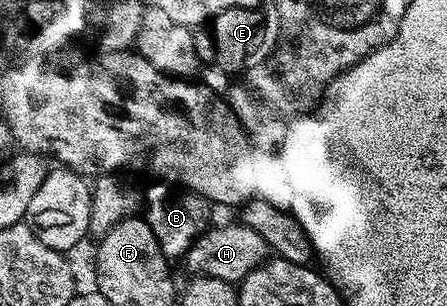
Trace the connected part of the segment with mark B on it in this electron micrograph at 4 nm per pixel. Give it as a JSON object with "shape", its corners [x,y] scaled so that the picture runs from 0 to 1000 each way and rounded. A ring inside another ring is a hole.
{"shape":[[[226,572],[206,595],[208,647],[204,650],[204,716],[199,719],[199,761],[224,781],[233,761],[248,755],[257,729],[280,709],[295,709],[313,686],[338,755],[347,755],[347,781],[356,781],[356,807],[365,833],[380,846],[405,846],[443,771],[459,758],[459,683],[463,663],[452,644],[438,644],[421,624],[389,624],[367,598],[333,598],[324,634],[315,634],[298,605],[268,592],[262,572]],[[315,670],[315,683],[311,680]]]}

